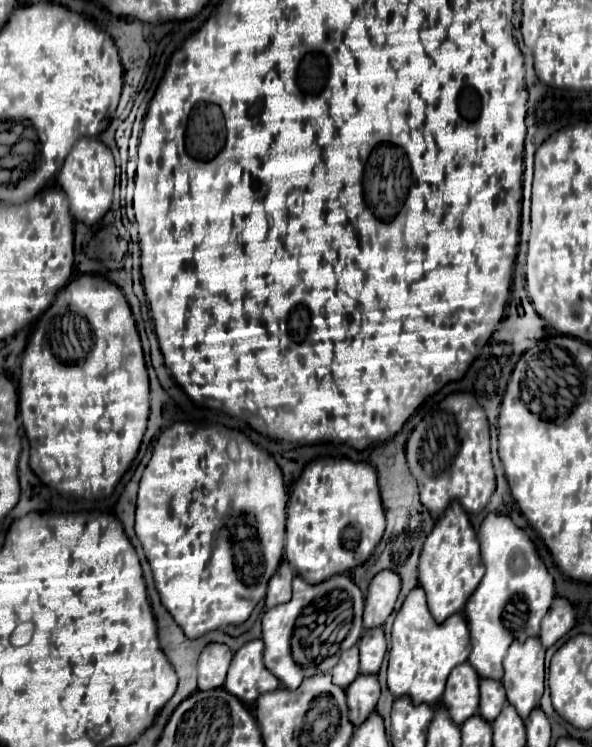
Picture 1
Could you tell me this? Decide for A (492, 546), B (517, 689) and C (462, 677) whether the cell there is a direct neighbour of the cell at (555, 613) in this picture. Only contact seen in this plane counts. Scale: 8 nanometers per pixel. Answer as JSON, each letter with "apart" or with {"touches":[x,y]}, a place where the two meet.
{"A":{"touches":[544,615]},"B":{"touches":[541,642]},"C":"apart"}

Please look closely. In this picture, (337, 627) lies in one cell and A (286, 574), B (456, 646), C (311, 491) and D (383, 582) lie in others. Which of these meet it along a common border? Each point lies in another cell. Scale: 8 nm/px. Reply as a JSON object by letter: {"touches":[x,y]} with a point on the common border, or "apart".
{"A":{"touches":[286,601]},"B":"apart","C":{"touches":[321,580]},"D":{"touches":[362,613]}}

